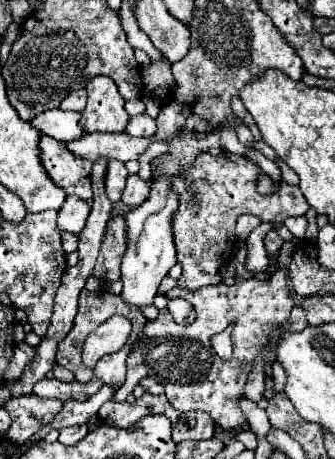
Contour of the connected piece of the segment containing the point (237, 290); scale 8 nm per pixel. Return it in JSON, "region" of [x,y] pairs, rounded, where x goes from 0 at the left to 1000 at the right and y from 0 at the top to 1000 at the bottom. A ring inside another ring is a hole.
{"region":[[[884,521],[842,534],[830,551],[836,586],[794,612],[734,608],[704,612],[687,625],[657,617],[603,625],[591,634],[555,634],[531,625],[507,630],[496,643],[567,656],[567,664],[585,673],[585,695],[567,708],[525,708],[507,691],[507,678],[478,673],[466,695],[436,699],[418,743],[382,773],[376,830],[334,869],[370,874],[424,821],[454,817],[472,834],[490,839],[501,874],[531,895],[609,895],[639,913],[645,926],[669,935],[722,930],[734,913],[710,891],[710,874],[728,861],[728,834],[752,804],[758,778],[800,752],[812,721],[836,721],[836,704],[854,699],[866,673],[878,669],[878,651],[854,612],[854,577],[866,577],[866,551],[878,547],[878,534]],[[693,699],[704,699],[693,721],[699,773],[693,782],[669,786],[633,769],[627,739],[633,730],[669,721]]]}

